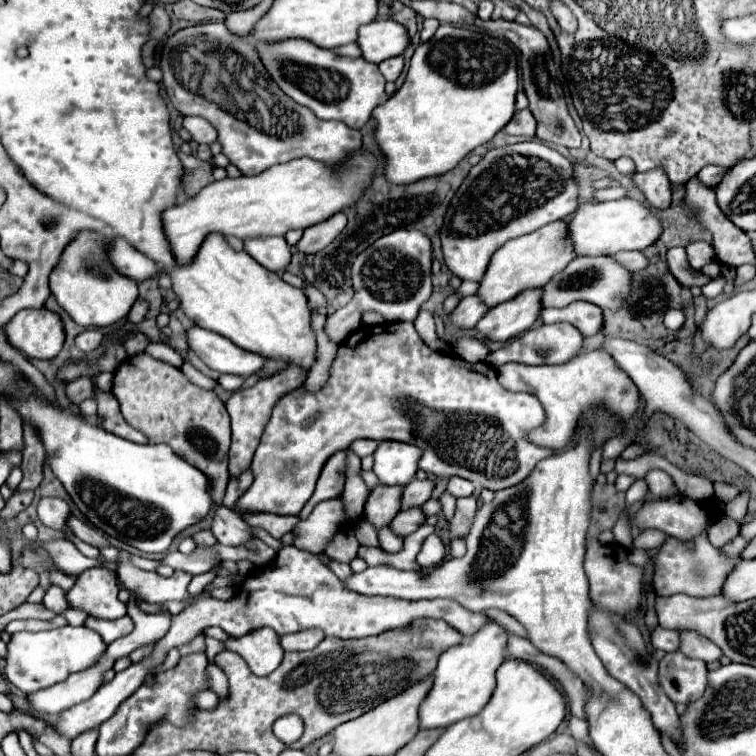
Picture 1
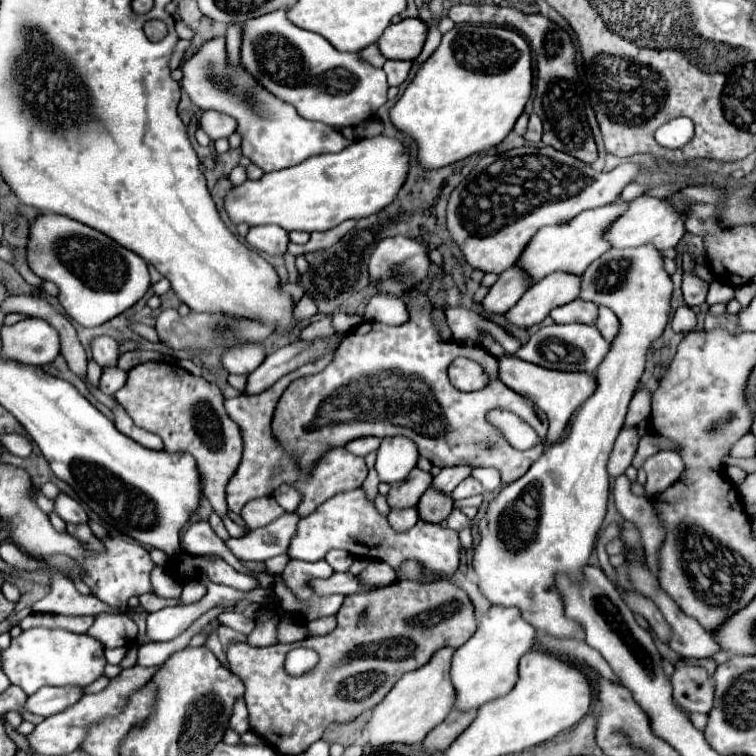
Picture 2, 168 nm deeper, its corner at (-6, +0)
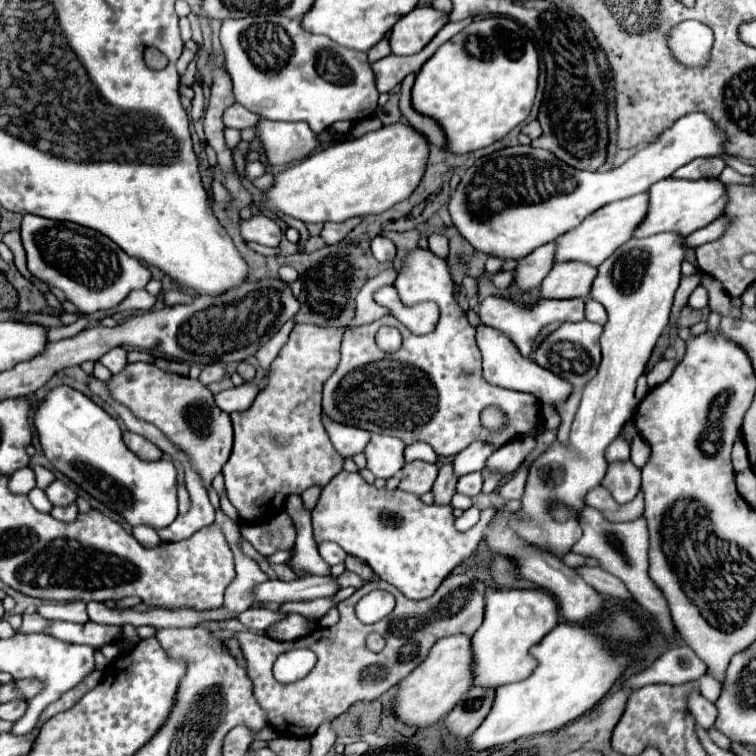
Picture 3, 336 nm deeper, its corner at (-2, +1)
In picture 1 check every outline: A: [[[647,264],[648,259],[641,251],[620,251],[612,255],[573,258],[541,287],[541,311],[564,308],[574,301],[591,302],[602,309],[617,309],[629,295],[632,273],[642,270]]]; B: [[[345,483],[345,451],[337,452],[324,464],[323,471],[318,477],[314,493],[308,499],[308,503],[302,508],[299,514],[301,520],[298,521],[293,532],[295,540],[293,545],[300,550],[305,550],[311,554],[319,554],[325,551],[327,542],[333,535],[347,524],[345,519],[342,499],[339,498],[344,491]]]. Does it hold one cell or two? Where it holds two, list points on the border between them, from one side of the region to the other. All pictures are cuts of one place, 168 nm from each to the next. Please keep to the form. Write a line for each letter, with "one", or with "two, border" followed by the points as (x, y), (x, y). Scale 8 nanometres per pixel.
A: two, border (608, 257), (620, 265), (631, 273)
B: two, border (338, 498), (324, 499), (306, 517), (301, 519)

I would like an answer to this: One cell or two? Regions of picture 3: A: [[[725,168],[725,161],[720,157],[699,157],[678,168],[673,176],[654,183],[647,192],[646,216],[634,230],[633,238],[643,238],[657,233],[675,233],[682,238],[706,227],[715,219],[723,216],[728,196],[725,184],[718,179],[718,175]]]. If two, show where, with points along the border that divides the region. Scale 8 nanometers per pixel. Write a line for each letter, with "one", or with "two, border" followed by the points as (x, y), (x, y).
A: two, border (672, 178), (695, 179), (717, 178)

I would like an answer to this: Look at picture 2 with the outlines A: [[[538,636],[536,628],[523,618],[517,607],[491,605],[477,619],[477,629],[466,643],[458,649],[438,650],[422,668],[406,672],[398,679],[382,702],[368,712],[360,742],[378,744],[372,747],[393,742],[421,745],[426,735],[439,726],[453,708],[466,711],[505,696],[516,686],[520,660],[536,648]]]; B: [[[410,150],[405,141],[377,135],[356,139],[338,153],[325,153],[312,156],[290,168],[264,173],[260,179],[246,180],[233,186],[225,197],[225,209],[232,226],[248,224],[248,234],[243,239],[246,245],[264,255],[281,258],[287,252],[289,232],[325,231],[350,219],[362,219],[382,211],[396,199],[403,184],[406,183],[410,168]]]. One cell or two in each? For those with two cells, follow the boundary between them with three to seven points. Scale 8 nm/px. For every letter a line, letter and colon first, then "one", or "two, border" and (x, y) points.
A: two, border (455, 649), (450, 665), (450, 678), (454, 689), (455, 706)
B: two, border (250, 227), (273, 223), (279, 225), (288, 233)

